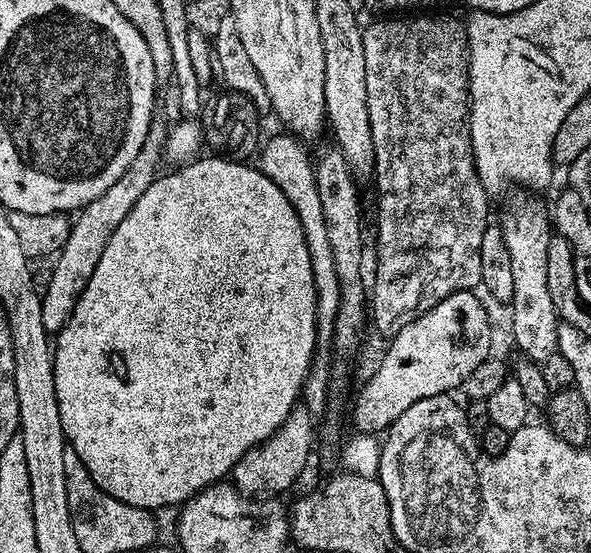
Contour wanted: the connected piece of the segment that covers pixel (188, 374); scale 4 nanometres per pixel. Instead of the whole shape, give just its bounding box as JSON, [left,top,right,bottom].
[52,154,318,510]

